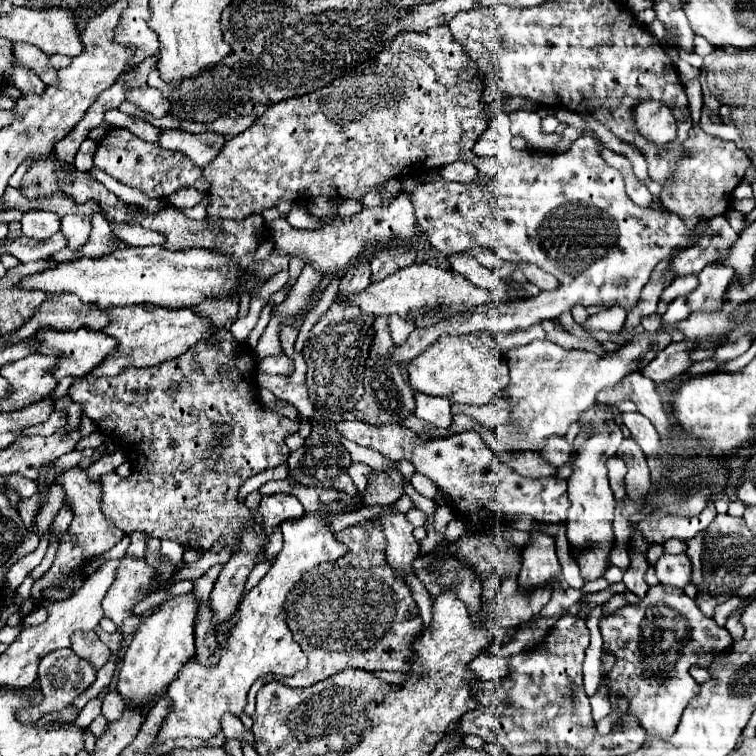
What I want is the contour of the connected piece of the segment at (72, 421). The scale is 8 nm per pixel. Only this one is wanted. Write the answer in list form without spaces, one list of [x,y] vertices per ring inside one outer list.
[[[72,401],[67,410],[66,430],[70,432],[70,430],[78,427],[81,424],[83,415],[82,405]]]

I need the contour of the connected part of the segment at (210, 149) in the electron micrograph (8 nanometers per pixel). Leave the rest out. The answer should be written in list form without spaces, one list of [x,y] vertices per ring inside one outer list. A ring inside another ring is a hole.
[[[164,130],[160,144],[164,148],[186,154],[197,166],[204,168],[215,158],[224,145],[224,138],[216,132],[190,134],[184,130]]]

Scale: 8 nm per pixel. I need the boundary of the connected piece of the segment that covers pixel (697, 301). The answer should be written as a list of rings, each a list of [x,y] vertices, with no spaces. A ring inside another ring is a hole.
[[[708,264],[704,270],[698,272],[698,288],[686,296],[686,304],[690,312],[698,310],[720,310],[722,308],[722,294],[732,280],[734,270],[728,266]]]

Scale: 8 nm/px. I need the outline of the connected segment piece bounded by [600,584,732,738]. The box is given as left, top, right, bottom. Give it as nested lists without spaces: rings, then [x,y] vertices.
[[[664,584],[652,586],[640,604],[624,606],[610,616],[602,616],[600,632],[604,650],[616,656],[614,668],[606,676],[612,702],[616,694],[624,694],[630,700],[626,716],[636,716],[648,736],[658,738],[670,738],[674,734],[686,704],[700,690],[688,674],[690,666],[708,664],[716,652],[726,650],[732,642],[730,632],[716,626],[712,618],[706,618],[696,606],[696,600],[688,598],[682,588]]]

